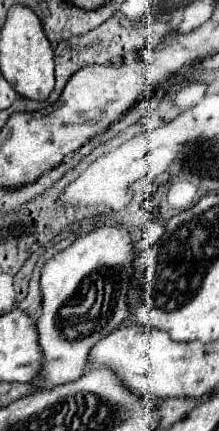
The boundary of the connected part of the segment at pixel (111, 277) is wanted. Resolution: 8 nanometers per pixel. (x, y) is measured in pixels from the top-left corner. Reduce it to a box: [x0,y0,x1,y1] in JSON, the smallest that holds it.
[33,226,135,390]

